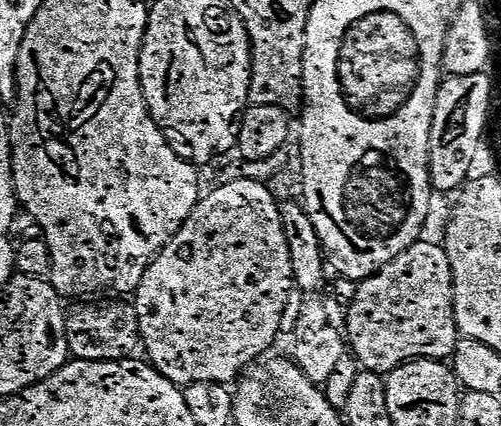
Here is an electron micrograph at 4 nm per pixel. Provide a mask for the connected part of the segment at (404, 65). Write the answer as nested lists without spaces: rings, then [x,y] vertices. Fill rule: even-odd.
[[[361,21],[349,33],[347,43],[343,47],[341,79],[345,83],[347,95],[355,107],[359,107],[369,115],[383,115],[383,113],[389,113],[389,109],[395,109],[403,99],[399,91],[411,89],[411,81],[415,79],[415,73],[417,73],[417,79],[421,73],[423,55],[399,55],[401,59],[397,59],[393,57],[393,49],[387,55],[383,55],[381,43],[377,49],[377,41],[393,41],[393,31],[397,29],[403,29],[399,21]],[[381,35],[389,35],[389,37],[383,39]]]

